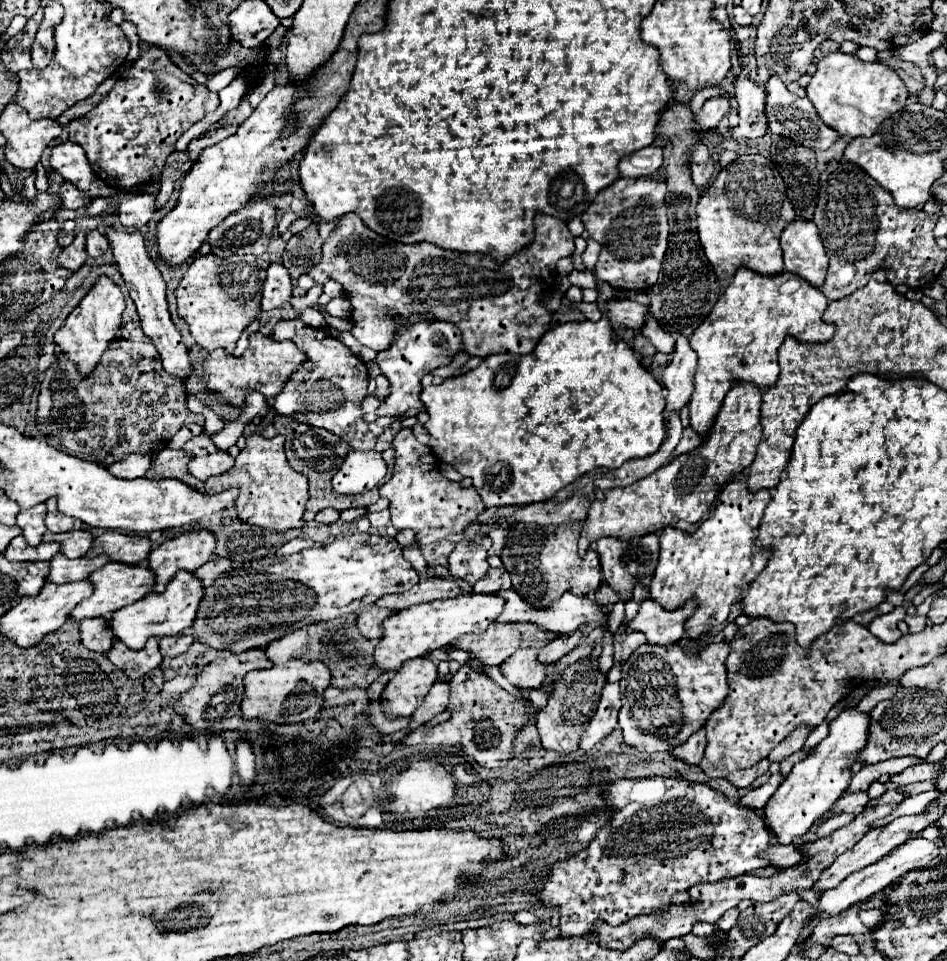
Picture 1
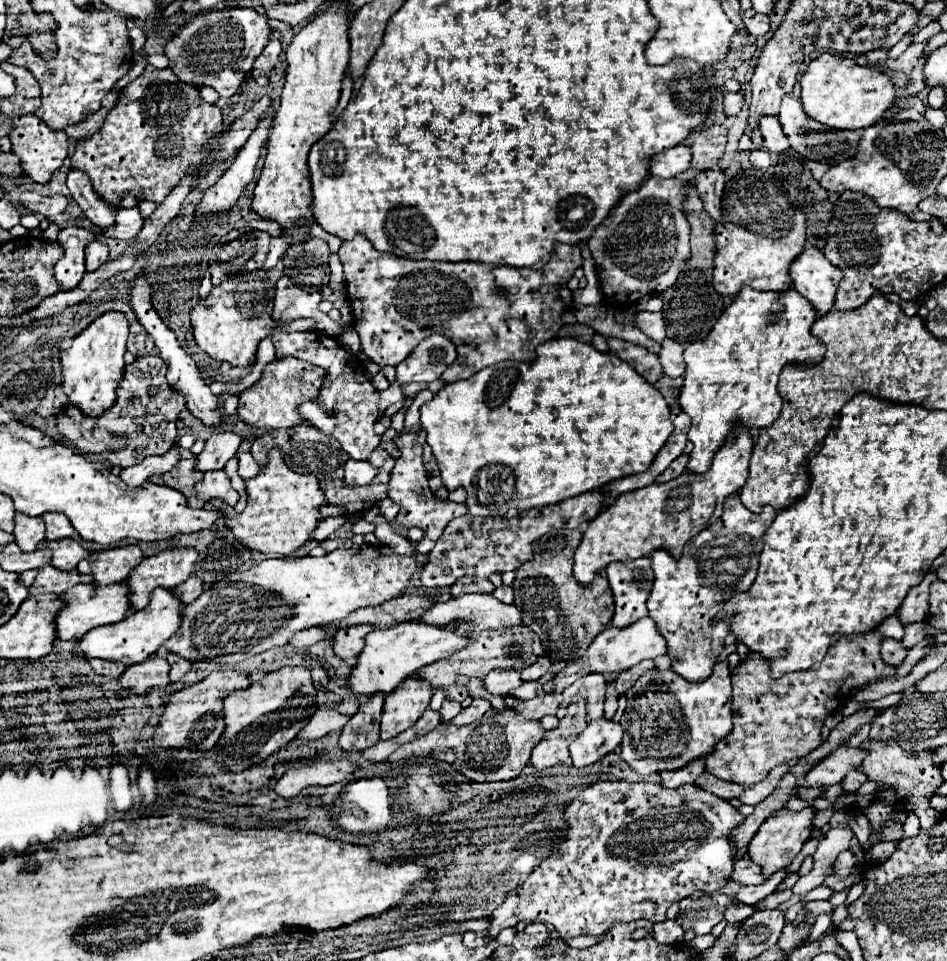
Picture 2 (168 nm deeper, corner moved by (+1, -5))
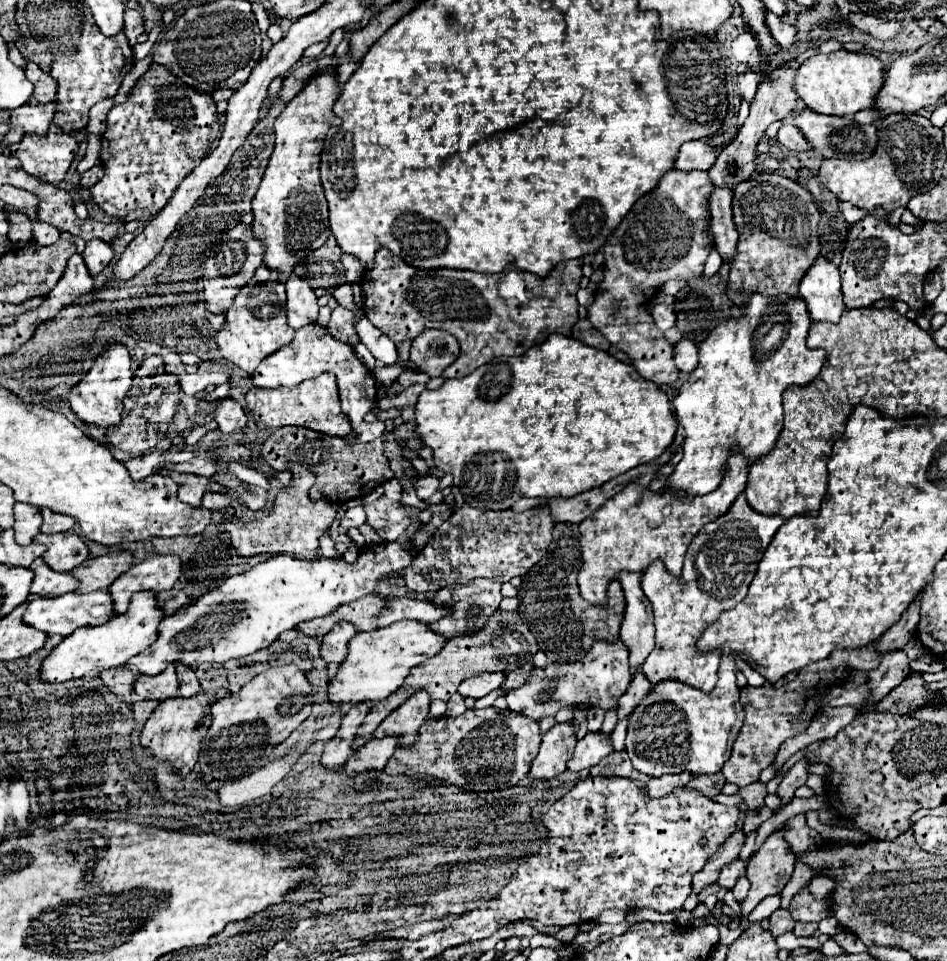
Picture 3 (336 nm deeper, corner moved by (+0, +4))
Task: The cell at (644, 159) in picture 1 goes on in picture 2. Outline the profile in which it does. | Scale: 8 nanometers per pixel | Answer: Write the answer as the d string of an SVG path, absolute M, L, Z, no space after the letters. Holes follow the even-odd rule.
M676 145L654 155L650 173L658 177L676 177L692 167L692 149L688 145Z

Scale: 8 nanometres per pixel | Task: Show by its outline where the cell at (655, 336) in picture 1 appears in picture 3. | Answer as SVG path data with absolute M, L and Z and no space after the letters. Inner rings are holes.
M687 338L679 340L673 346L673 362L679 368L679 372L691 372L691 368L695 368L695 364L699 362L695 342L691 342Z

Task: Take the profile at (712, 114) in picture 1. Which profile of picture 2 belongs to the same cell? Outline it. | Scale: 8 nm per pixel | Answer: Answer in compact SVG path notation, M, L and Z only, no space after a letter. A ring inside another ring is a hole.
M738 91L738 93L726 93L724 95L724 111L726 111L726 115L740 113L742 105L744 105L744 93L742 91Z

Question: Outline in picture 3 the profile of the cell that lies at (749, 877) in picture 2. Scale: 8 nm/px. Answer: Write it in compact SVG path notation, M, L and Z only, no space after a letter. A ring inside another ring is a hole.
M735 860L735 862L727 864L727 866L723 866L717 882L719 882L723 888L733 888L741 872L745 872L745 862L743 862L743 860Z

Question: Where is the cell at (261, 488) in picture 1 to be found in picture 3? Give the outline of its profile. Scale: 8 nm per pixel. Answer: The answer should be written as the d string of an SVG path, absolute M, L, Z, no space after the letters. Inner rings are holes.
M289 464L291 482L283 486L275 496L273 506L267 510L263 518L255 518L245 522L243 518L225 518L223 526L231 534L231 544L235 546L237 554L253 556L261 552L277 552L277 554L291 554L295 558L313 558L319 546L319 536L329 530L331 522L335 520L337 506L331 504L327 498L311 500L309 490L317 482L317 476L299 464Z

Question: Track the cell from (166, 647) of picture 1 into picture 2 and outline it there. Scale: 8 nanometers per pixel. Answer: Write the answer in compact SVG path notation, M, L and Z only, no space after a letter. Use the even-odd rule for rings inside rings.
M168 653L166 659L170 661L170 667L172 667L172 671L170 671L170 681L172 683L180 681L180 677L184 677L190 671L190 663L186 659L182 659L182 657L174 655L174 653Z

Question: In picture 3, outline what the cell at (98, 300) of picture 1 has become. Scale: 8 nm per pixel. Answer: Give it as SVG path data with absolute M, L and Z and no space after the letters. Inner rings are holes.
M121 342L105 344L103 352L93 360L93 366L85 376L87 376L85 380L71 386L71 392L69 392L71 410L77 414L81 422L89 422L89 424L103 426L103 428L119 424L121 410L123 410L121 400L127 394L127 388L131 388L131 378L133 378L131 356L127 348Z

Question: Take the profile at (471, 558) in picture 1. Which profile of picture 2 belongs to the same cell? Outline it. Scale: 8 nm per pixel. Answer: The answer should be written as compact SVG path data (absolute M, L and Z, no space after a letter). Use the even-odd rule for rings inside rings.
M462 577L456 585L450 587L452 597L464 595L464 593L492 593L492 591L494 591L494 585L478 577Z

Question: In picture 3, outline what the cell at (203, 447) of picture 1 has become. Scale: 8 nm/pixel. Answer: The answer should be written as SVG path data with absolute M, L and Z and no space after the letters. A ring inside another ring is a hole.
M207 492L207 496L203 496L203 506L209 510L225 510L231 504L231 496L229 494L219 494L219 492Z

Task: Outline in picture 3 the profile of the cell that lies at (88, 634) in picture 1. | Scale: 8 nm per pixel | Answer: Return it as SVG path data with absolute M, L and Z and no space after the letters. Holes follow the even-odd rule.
M125 666L119 668L109 668L109 670L101 670L99 674L103 678L103 682L109 686L111 692L115 692L123 702L131 702L129 694L133 692L133 682L135 682L135 672L125 670Z

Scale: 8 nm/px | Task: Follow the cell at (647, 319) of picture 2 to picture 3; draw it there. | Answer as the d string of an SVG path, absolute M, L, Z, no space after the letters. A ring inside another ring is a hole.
M655 304L653 310L651 310L651 316L657 324L659 330L669 330L673 324L675 324L675 310L673 306L665 306L665 304Z

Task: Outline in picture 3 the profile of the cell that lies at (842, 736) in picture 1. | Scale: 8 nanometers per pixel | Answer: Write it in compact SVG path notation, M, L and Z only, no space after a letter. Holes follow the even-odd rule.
M775 830L767 836L761 848L747 862L747 878L751 882L751 890L741 902L745 916L749 916L765 896L783 890L783 886L791 880L795 860L797 856L787 844L785 832Z

